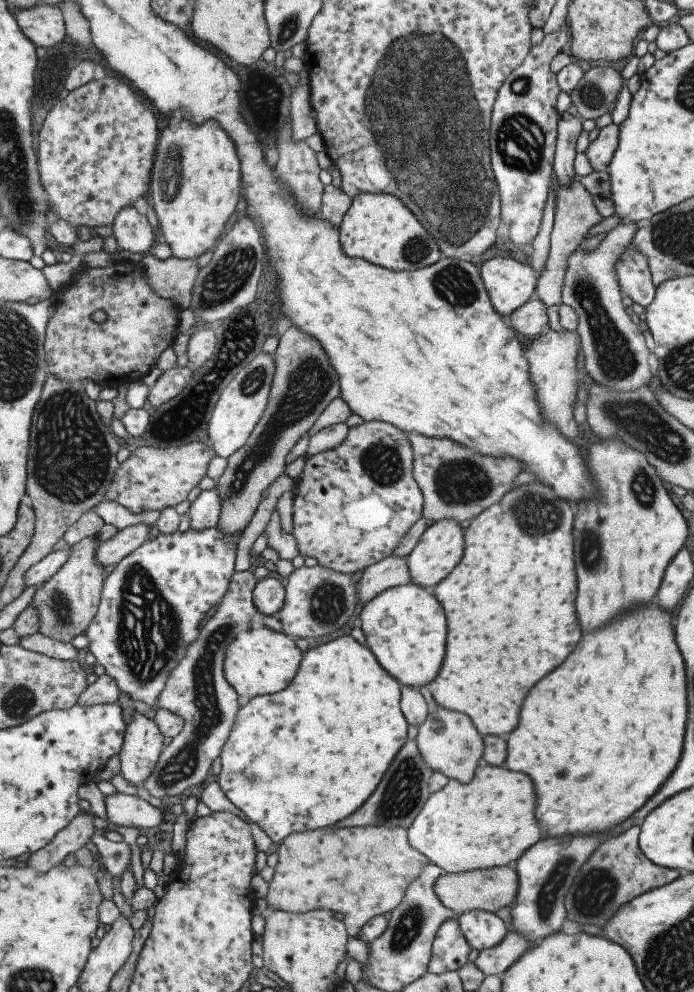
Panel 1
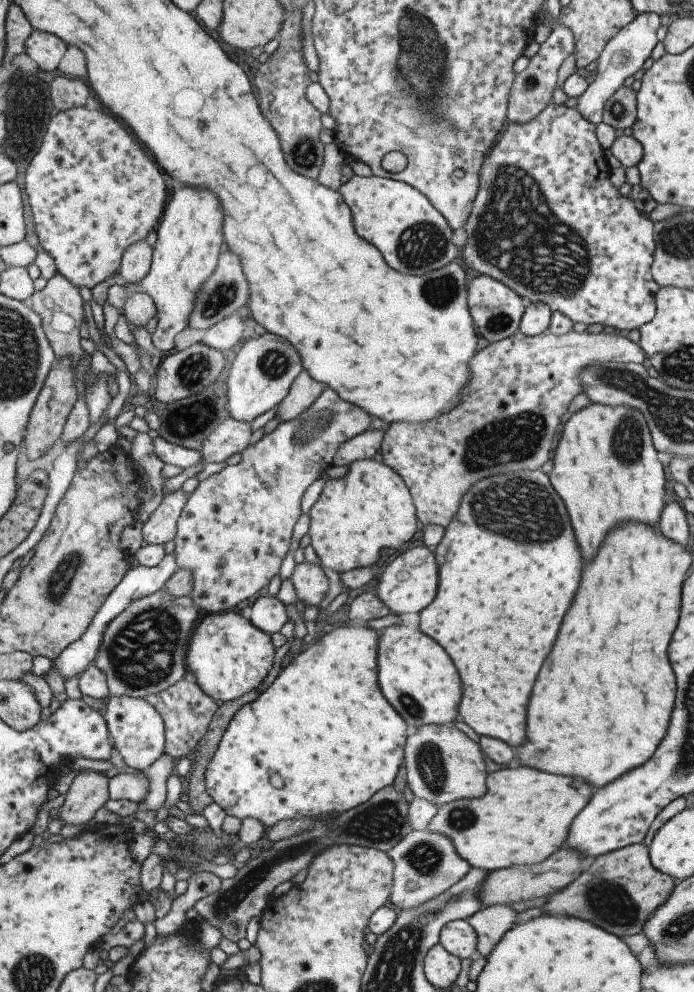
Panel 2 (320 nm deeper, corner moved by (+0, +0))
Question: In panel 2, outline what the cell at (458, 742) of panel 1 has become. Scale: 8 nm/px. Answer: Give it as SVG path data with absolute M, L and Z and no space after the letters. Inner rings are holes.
M453 724L423 725L410 731L403 747L402 765L409 792L437 809L451 801L478 799L485 794L486 769L479 746Z

